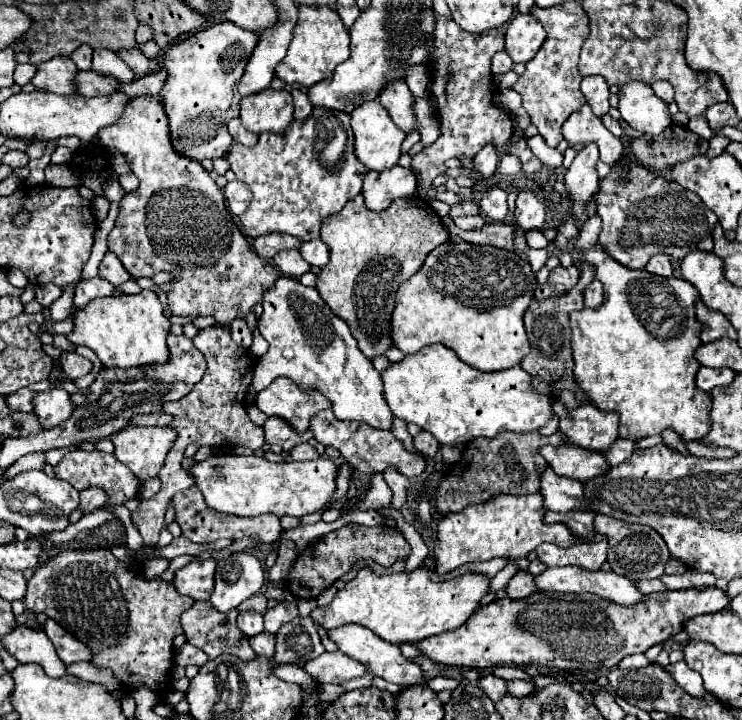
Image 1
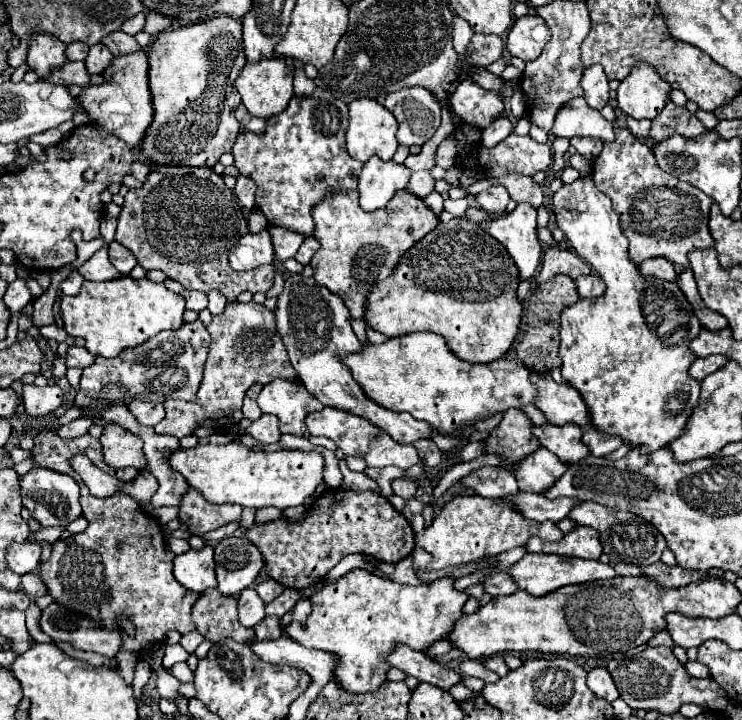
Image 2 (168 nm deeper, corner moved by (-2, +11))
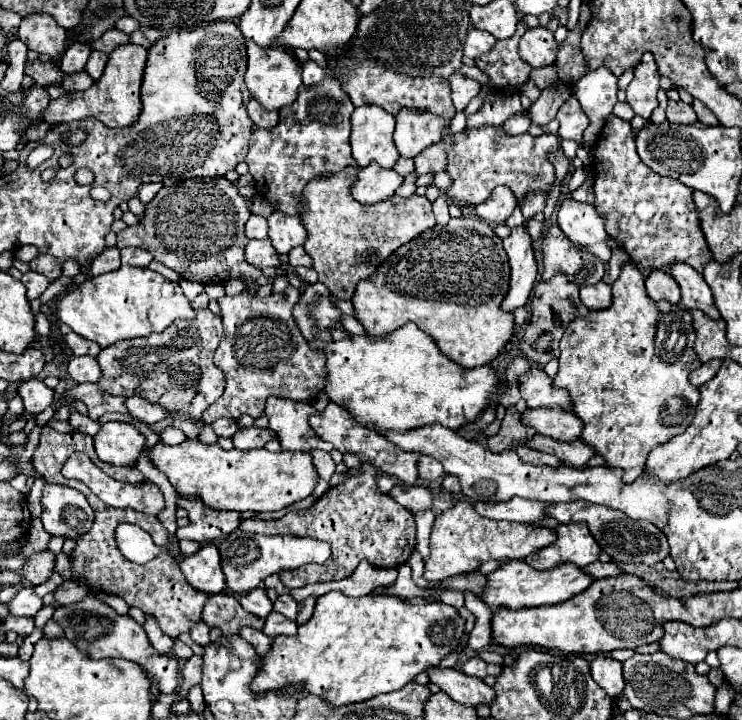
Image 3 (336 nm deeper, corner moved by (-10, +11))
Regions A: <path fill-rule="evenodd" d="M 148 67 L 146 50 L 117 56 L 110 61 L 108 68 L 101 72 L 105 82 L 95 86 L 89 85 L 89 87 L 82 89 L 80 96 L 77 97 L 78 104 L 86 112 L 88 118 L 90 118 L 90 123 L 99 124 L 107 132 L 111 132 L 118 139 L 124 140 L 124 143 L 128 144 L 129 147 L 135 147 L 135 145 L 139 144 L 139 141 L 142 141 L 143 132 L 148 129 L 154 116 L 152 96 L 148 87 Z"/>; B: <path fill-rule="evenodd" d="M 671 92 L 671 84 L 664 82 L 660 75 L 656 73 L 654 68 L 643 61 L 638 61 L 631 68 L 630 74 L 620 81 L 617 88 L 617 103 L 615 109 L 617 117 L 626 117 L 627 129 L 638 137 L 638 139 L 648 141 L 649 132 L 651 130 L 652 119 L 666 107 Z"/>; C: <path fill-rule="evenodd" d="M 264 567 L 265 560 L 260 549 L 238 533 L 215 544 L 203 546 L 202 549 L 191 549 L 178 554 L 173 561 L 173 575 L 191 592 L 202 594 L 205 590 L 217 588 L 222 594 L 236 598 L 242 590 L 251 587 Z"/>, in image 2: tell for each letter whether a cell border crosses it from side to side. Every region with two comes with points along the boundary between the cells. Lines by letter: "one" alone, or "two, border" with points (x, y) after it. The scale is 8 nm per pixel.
A: one
B: two, border (619, 108), (624, 114), (635, 119), (648, 118), (651, 120)
C: two, border (214, 544), (212, 548), (217, 587)

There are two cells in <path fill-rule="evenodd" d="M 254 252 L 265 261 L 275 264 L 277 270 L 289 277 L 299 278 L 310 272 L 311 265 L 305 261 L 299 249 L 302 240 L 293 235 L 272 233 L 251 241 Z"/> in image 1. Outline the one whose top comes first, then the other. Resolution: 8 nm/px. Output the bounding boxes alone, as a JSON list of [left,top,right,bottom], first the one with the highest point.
[[251,233,303,262],[273,249,311,278]]

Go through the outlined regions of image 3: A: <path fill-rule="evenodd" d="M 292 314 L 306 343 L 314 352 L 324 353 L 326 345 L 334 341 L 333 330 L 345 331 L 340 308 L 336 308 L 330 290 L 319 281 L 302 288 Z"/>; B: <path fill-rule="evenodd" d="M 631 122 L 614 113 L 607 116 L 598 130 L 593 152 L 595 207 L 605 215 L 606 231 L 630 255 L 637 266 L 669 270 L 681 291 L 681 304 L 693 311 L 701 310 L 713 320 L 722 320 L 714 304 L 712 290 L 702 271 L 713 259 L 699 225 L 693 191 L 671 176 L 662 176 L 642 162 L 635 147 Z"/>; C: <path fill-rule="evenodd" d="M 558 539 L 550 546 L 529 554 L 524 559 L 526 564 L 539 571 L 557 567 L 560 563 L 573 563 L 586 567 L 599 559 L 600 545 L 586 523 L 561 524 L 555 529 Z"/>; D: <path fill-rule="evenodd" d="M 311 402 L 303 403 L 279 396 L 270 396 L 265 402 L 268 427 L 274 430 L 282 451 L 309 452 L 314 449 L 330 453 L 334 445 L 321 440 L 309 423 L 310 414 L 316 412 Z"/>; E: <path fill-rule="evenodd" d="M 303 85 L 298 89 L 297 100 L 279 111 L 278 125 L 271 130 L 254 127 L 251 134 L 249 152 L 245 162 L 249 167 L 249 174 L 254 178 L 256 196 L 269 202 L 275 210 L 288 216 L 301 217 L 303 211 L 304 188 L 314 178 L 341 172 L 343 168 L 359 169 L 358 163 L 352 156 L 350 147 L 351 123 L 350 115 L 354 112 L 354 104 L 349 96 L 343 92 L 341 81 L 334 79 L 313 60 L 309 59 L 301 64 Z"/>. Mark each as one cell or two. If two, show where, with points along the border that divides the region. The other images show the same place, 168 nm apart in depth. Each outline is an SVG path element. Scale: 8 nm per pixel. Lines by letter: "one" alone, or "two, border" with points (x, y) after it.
A: one
B: two, border (668, 269), (673, 263), (683, 262), (701, 273)
C: one
D: one
E: two, border (329, 73), (313, 85), (302, 85)

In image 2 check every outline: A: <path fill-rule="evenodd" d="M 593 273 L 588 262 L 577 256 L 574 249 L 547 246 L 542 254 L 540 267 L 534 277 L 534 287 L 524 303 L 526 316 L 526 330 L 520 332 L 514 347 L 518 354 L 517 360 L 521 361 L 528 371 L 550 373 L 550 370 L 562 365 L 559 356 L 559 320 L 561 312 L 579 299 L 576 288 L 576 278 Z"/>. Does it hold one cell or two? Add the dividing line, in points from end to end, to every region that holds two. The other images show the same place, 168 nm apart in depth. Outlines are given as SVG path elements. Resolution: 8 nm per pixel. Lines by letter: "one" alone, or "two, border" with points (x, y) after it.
A: two, border (574, 281), (567, 275), (556, 274), (541, 283), (534, 284)

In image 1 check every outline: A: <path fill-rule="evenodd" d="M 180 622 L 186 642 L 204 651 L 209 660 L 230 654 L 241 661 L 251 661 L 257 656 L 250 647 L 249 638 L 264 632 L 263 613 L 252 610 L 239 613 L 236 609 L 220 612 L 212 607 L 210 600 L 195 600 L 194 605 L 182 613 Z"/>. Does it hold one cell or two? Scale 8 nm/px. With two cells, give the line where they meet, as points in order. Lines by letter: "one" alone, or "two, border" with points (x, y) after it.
A: two, border (239, 613), (236, 616), (236, 624), (248, 638)

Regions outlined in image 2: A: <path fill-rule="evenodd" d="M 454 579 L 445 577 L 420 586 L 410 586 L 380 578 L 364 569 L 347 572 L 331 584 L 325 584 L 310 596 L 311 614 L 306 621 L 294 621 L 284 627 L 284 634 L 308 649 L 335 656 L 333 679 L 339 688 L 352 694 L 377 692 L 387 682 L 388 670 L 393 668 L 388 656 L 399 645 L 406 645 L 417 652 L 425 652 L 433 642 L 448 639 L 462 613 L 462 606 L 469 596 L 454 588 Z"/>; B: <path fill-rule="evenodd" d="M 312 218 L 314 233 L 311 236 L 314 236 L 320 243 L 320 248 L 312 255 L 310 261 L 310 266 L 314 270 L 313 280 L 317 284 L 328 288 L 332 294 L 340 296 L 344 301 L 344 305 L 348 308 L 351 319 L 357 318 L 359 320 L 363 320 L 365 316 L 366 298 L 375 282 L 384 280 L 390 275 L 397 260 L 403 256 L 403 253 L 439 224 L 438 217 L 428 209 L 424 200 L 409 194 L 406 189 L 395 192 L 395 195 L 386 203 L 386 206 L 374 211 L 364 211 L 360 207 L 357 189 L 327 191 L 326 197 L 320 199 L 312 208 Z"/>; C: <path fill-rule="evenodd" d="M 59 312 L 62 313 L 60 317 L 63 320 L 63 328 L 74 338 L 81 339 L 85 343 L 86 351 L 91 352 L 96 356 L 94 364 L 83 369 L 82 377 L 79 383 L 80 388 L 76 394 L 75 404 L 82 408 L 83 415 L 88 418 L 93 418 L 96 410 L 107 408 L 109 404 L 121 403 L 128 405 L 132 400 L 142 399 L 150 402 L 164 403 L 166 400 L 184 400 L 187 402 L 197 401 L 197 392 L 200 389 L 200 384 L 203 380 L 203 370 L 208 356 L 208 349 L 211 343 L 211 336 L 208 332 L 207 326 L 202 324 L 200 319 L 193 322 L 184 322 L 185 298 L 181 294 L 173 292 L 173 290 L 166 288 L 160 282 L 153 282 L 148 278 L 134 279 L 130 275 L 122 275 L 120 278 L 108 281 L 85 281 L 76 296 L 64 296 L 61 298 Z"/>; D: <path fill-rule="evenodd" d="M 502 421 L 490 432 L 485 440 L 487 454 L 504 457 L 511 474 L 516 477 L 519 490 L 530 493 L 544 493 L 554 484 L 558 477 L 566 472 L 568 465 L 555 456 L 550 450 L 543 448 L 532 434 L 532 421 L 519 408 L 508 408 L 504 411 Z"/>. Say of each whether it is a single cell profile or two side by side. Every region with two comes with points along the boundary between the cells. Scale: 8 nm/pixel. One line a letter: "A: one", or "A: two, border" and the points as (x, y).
A: one
B: one
C: two, border (183, 321), (179, 327), (160, 331), (136, 345), (124, 347), (112, 357), (96, 356)
D: two, border (540, 445), (525, 455), (510, 466)

